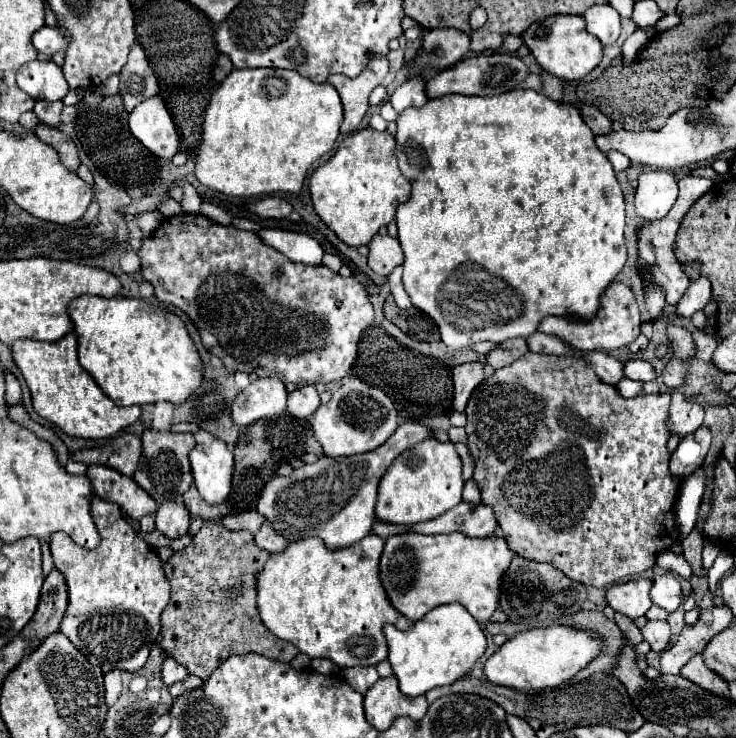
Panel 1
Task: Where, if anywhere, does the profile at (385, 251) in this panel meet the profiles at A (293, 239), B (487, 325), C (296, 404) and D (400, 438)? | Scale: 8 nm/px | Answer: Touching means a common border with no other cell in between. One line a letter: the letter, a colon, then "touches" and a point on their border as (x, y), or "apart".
A: apart
B: touches (402, 250)
C: apart
D: apart

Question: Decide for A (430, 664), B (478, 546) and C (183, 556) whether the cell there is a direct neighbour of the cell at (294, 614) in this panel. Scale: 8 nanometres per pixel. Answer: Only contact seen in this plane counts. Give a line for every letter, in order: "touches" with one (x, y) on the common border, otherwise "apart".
A: touches (384, 635)
B: touches (384, 589)
C: touches (260, 615)

